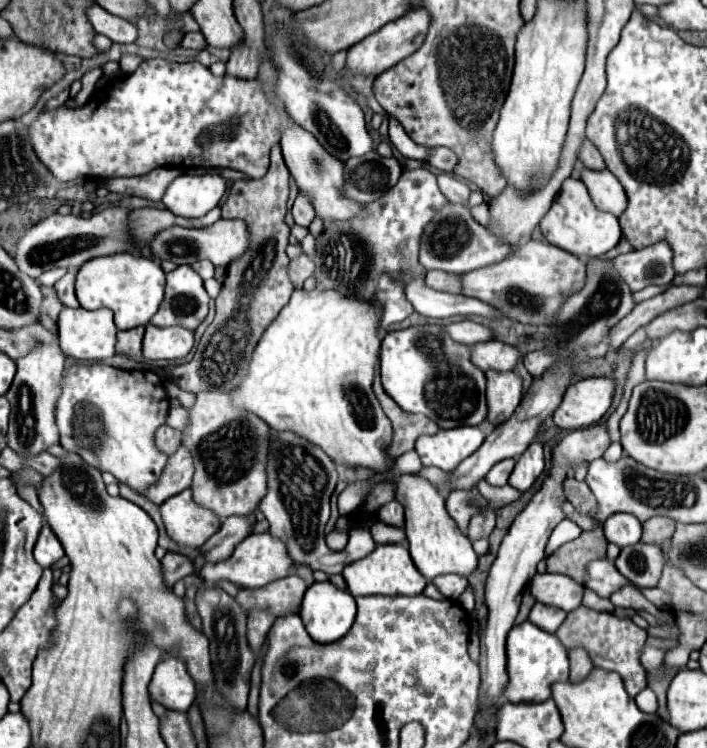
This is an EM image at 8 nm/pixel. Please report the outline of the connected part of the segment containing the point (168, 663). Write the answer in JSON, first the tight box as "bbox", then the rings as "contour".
{"bbox":[149,658,195,712],"contour":[[[163,658],[151,678],[149,698],[167,710],[187,712],[195,700],[195,682],[179,658]]]}

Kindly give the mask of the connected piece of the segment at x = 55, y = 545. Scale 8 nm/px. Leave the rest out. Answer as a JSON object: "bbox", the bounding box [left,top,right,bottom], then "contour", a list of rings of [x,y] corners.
{"bbox":[35,524,65,568],"contour":[[[43,524],[41,534],[37,538],[37,544],[35,544],[37,564],[41,564],[41,568],[51,568],[63,556],[65,556],[65,552],[63,552],[59,538],[53,534],[53,530],[47,524]]]}

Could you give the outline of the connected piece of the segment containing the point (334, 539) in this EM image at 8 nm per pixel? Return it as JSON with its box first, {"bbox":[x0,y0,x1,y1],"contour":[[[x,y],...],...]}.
{"bbox":[325,530,347,550],"contour":[[[333,530],[331,534],[325,536],[325,540],[327,540],[327,546],[329,546],[331,550],[343,550],[345,544],[347,544],[347,534]]]}

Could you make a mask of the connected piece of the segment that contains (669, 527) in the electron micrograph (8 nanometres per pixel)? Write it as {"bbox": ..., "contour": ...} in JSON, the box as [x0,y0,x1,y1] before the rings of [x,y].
{"bbox":[641,516,675,546],"contour":[[[655,516],[655,518],[647,520],[647,522],[643,522],[643,536],[641,536],[641,542],[661,546],[663,540],[667,540],[673,530],[675,530],[675,522],[673,522],[671,518]]]}

